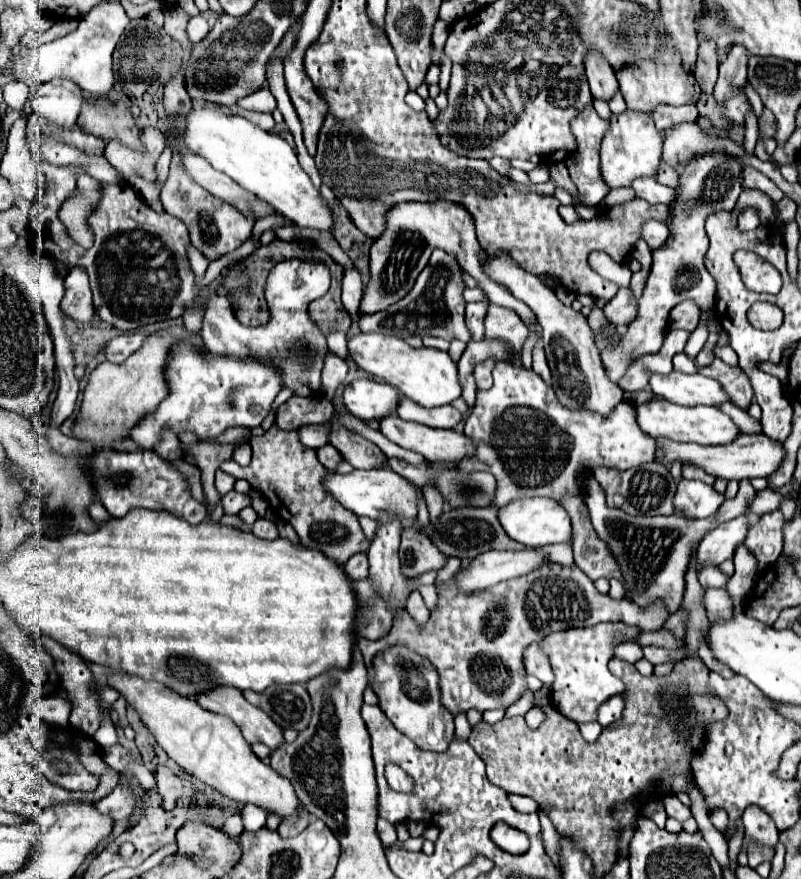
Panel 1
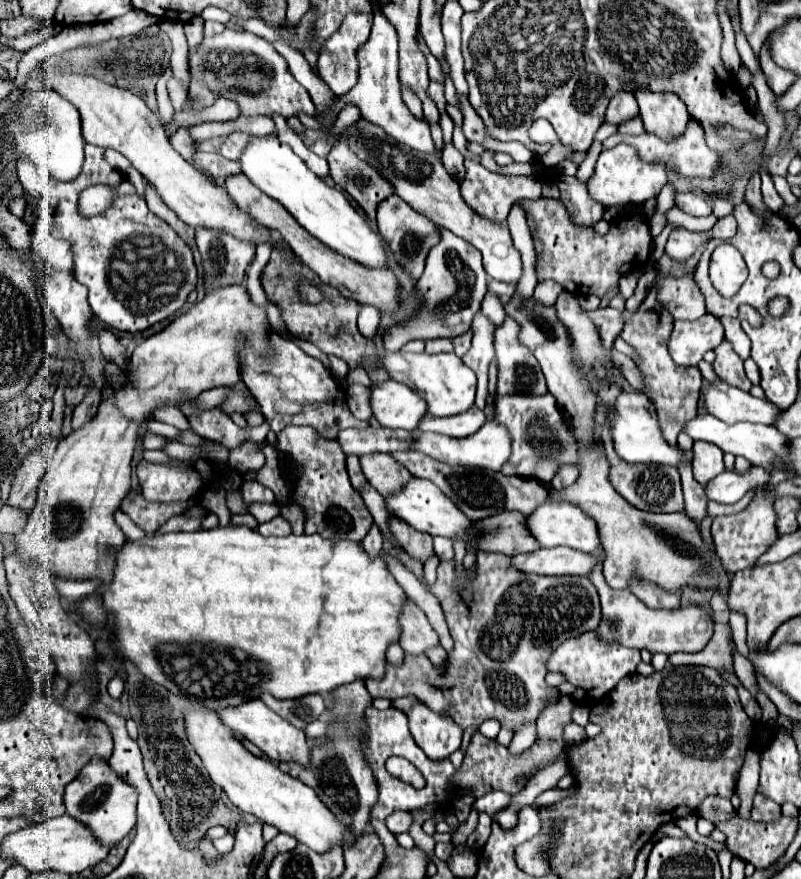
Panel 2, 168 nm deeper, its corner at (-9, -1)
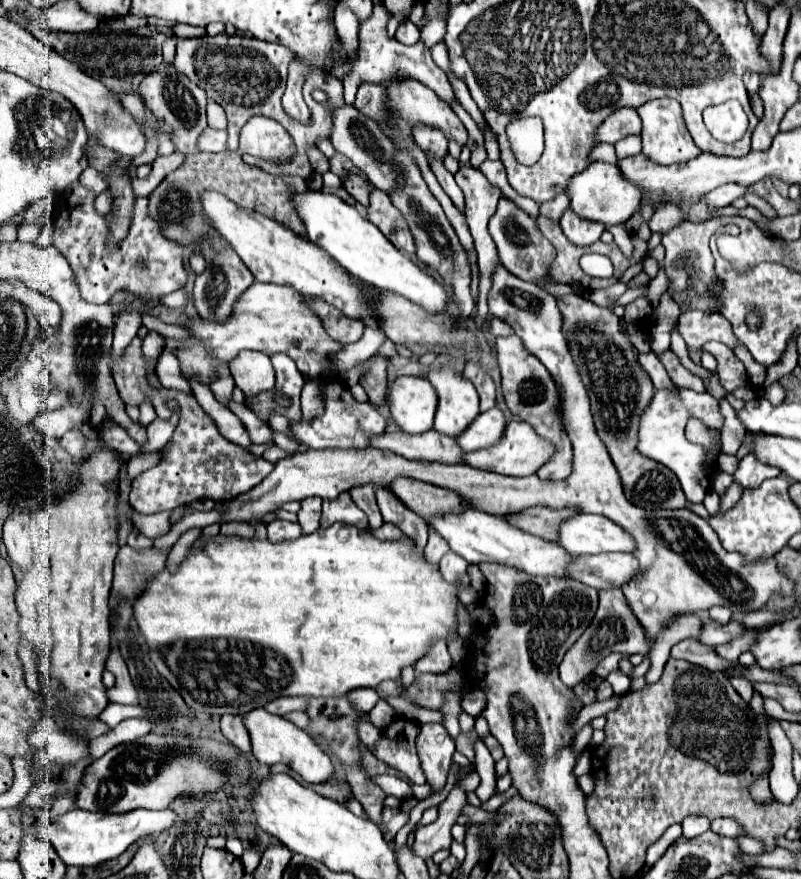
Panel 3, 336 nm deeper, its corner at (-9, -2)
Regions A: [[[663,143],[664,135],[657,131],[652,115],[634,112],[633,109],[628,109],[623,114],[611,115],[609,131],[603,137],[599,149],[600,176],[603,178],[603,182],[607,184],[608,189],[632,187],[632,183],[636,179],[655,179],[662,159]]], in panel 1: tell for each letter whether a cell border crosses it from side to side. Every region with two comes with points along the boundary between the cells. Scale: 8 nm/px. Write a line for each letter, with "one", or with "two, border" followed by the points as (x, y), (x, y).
A: one

